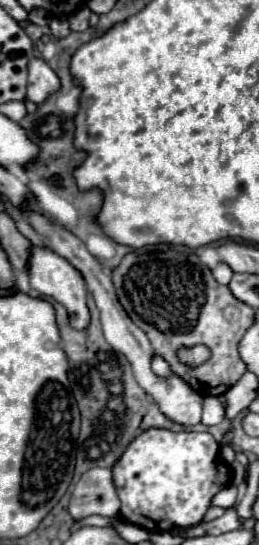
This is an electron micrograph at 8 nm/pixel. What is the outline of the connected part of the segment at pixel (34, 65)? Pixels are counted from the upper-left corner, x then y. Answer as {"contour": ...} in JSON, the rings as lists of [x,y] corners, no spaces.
{"contour":[[[30,59],[28,71],[30,71],[30,77],[28,77],[26,99],[36,105],[42,105],[52,93],[60,89],[60,77],[42,59]]]}

